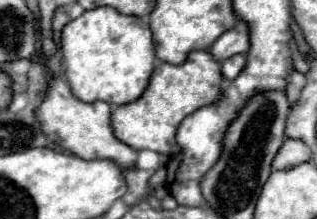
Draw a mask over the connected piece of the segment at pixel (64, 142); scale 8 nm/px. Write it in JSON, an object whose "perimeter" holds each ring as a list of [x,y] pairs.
{"perimeter":[[[53,79],[49,83],[45,101],[37,109],[37,119],[41,123],[41,129],[47,137],[51,137],[55,143],[59,143],[63,149],[75,153],[81,159],[109,159],[113,161],[121,171],[133,169],[137,163],[137,151],[129,145],[121,143],[111,125],[111,105],[105,101],[85,103],[77,97],[73,97],[71,89],[63,79]]]}

